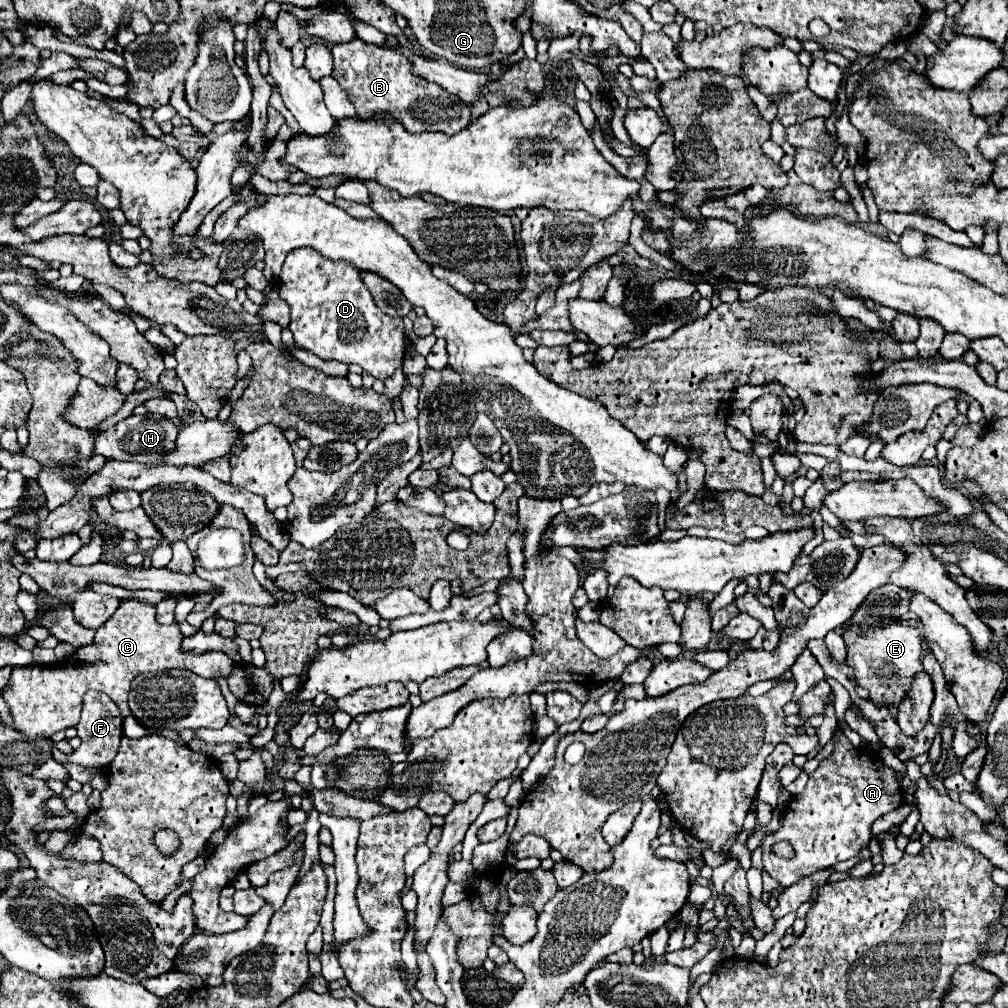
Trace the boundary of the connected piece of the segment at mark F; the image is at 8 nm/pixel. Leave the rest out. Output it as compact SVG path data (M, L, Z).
M88 691L84 695L84 709L82 709L82 717L78 721L78 737L80 737L80 747L72 753L62 753L55 746L52 747L52 757L60 763L76 763L82 767L108 767L112 763L112 759L116 757L116 751L120 747L120 739L122 739L122 715L120 709L116 707L116 703L100 693L100 691Z

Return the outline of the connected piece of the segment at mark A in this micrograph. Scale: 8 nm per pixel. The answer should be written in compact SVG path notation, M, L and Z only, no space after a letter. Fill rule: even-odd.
M840 735L832 757L820 761L818 769L814 773L810 773L810 779L808 779L808 785L804 787L804 791L800 795L792 797L790 807L784 813L782 829L778 833L764 837L764 841L762 841L764 869L768 871L768 875L772 879L776 879L780 883L780 887L786 889L786 887L794 885L796 881L800 881L802 877L812 875L814 871L820 871L824 867L838 863L838 861L850 859L850 857L858 855L858 851L864 845L868 845L868 841L872 839L870 825L878 817L898 809L900 805L902 805L902 791L900 791L898 783L894 781L894 771L890 767L886 767L880 759L876 759L868 749L856 749L856 747L852 747L852 743L844 735ZM774 839L792 839L792 847L796 851L796 857L794 859L776 857L772 853Z

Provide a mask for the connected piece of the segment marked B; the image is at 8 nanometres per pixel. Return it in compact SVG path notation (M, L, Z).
M362 39L332 45L334 71L332 77L340 83L340 89L348 93L358 117L370 119L378 113L394 115L412 133L442 131L458 133L472 121L472 109L464 101L448 95L438 83L422 79L412 73L412 61L398 49L386 45L370 45Z

